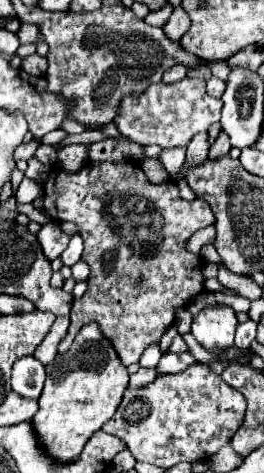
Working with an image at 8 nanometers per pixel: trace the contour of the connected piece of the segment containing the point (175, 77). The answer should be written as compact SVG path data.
M174 65L174 67L171 67L166 71L162 77L162 81L164 83L174 83L176 81L182 80L184 77L187 76L188 72L192 69L199 69L198 67L189 68L185 65Z

